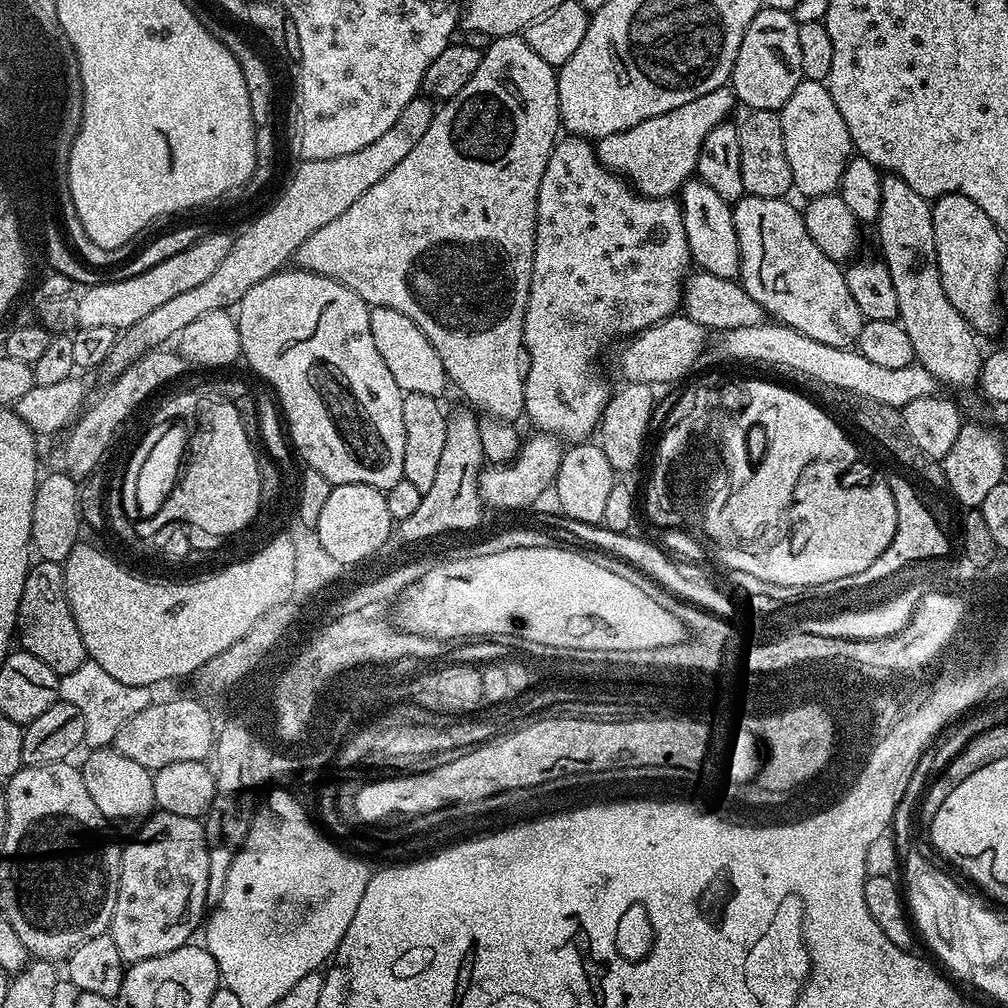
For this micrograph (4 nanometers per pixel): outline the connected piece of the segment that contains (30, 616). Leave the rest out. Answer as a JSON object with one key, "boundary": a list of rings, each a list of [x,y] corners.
{"boundary":[[[37,559],[29,567],[16,615],[16,632],[19,647],[34,654],[34,658],[42,658],[42,662],[46,662],[46,666],[50,666],[50,670],[54,670],[59,677],[70,674],[85,662],[82,634],[78,634],[78,622],[74,622],[74,614],[66,598],[64,569],[60,564]]]}

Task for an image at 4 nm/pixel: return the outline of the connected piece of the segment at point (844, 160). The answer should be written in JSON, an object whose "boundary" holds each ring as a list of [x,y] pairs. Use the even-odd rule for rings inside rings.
{"boundary":[[[818,80],[800,81],[794,94],[778,113],[782,122],[782,138],[786,142],[786,162],[790,162],[792,187],[804,198],[831,196],[840,187],[840,179],[854,155],[846,118],[838,114],[827,83]]]}

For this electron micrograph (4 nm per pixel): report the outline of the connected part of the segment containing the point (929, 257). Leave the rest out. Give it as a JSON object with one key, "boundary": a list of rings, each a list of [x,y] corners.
{"boundary":[[[885,175],[880,181],[880,248],[888,265],[894,290],[898,293],[898,319],[914,346],[915,363],[920,364],[941,384],[968,388],[980,378],[982,351],[977,333],[950,306],[942,290],[938,258],[934,250],[932,204],[918,190],[910,190],[900,176]]]}

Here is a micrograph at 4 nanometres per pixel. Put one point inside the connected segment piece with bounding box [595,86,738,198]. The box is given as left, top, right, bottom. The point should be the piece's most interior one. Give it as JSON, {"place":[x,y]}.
{"place":[657,157]}

